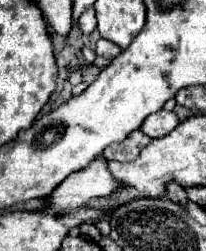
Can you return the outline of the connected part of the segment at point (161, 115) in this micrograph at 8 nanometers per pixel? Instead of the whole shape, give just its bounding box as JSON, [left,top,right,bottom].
[142,110,178,138]

